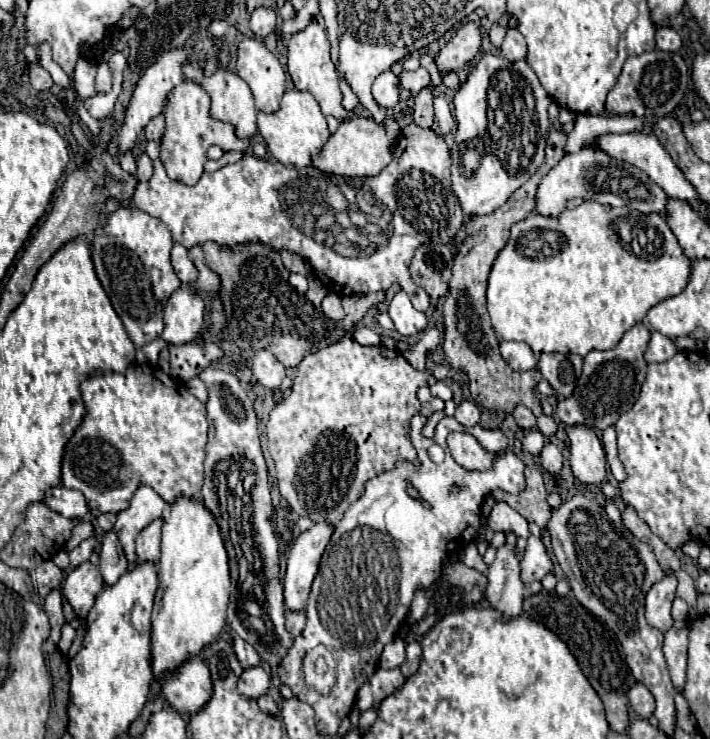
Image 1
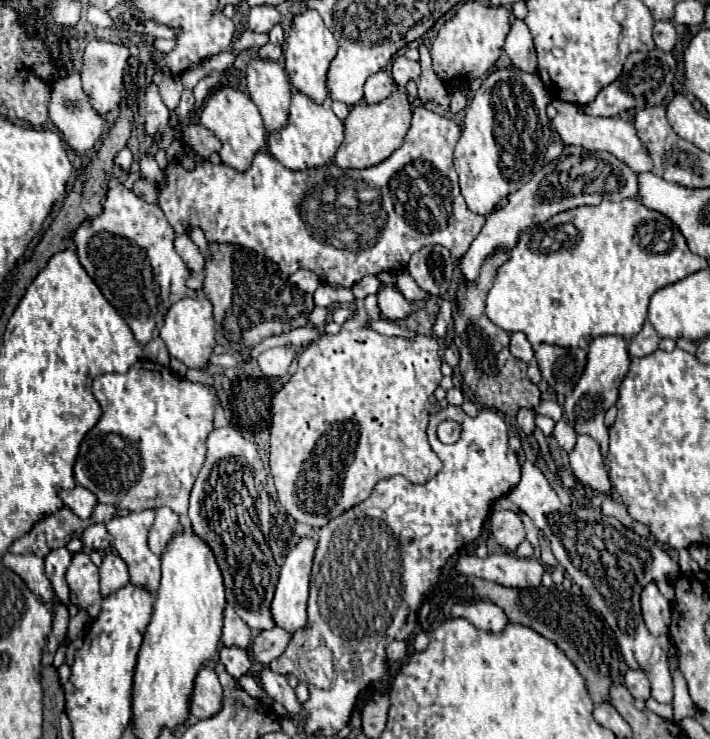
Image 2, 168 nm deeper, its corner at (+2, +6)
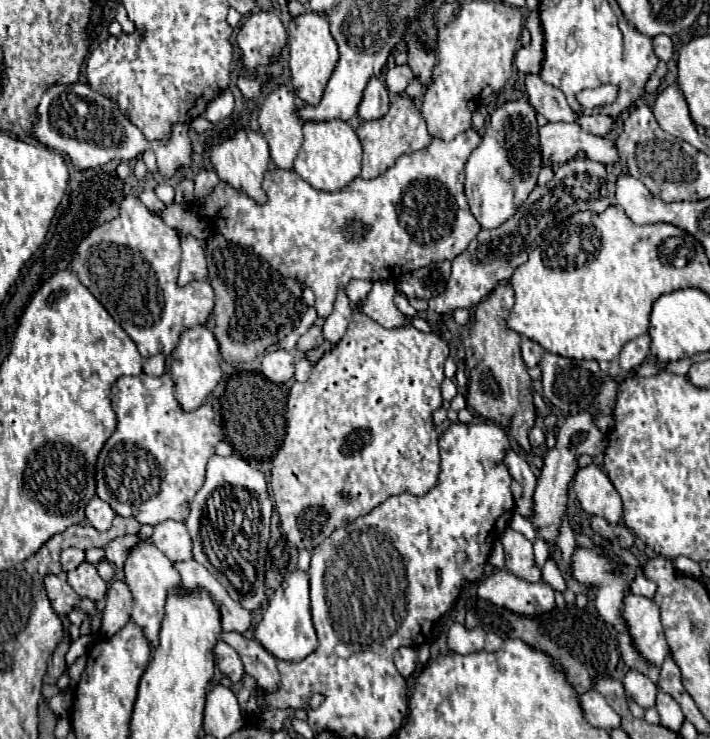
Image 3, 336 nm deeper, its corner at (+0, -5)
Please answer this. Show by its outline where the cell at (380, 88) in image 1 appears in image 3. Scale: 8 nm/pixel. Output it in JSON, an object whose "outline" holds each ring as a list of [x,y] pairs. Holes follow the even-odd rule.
{"outline":[[[373,77],[367,83],[367,89],[363,93],[363,101],[359,105],[359,117],[363,121],[367,119],[379,119],[389,111],[389,91],[385,83],[379,77]]]}

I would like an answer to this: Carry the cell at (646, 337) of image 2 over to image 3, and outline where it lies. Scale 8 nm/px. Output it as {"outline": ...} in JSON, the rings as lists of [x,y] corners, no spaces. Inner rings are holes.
{"outline":[[[645,333],[623,347],[623,351],[619,355],[619,365],[625,371],[635,371],[649,353],[651,353],[651,337],[649,337],[649,333]]]}

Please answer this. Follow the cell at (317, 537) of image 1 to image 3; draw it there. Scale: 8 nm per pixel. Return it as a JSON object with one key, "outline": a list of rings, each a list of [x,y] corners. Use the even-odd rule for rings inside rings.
{"outline":[[[295,569],[275,591],[267,609],[263,611],[263,619],[255,629],[257,641],[271,651],[277,659],[299,661],[313,653],[317,647],[317,635],[311,623],[311,607],[309,607],[309,573]]]}

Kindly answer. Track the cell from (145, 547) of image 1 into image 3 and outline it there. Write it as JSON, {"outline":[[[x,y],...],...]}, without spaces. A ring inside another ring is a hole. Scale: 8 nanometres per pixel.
{"outline":[[[163,521],[153,527],[155,545],[173,561],[189,561],[191,555],[191,537],[187,533],[185,523],[179,521]]]}

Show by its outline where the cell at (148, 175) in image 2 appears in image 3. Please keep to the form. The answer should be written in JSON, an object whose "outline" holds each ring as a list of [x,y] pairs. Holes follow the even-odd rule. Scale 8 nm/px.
{"outline":[[[159,183],[159,185],[155,187],[155,195],[157,195],[157,199],[159,199],[161,203],[171,205],[171,203],[173,203],[173,197],[175,197],[173,185],[169,185],[169,183]]]}

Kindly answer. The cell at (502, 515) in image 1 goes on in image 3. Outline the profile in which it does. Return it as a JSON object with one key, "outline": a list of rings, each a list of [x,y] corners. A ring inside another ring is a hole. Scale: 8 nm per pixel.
{"outline":[[[505,529],[499,537],[505,549],[505,567],[509,571],[515,571],[515,575],[523,575],[523,579],[539,581],[541,571],[533,563],[533,545],[527,541],[521,533],[513,529]]]}

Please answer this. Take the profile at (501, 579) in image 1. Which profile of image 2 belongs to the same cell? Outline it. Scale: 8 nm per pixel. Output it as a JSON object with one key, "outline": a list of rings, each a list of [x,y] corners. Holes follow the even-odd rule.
{"outline":[[[485,600],[477,602],[473,606],[453,606],[451,616],[453,618],[465,618],[477,630],[491,632],[491,634],[501,632],[507,624],[507,616],[503,614],[503,610],[491,602],[485,602]]]}

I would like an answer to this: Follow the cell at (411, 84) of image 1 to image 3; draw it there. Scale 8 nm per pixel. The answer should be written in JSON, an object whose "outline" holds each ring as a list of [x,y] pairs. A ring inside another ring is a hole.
{"outline":[[[395,65],[395,67],[391,67],[391,69],[387,71],[385,83],[387,83],[387,89],[389,89],[391,93],[403,93],[405,87],[409,85],[409,81],[411,81],[413,77],[415,77],[415,75],[413,75],[413,71],[411,71],[409,65],[403,65],[403,67]]]}

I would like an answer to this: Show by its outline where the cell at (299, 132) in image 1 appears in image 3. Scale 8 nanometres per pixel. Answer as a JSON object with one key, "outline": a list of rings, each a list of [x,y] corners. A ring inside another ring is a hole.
{"outline":[[[303,121],[303,145],[295,157],[293,171],[321,191],[339,191],[361,171],[361,143],[345,121]]]}

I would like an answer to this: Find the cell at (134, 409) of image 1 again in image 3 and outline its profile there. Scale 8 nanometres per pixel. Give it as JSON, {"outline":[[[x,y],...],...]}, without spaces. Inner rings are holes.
{"outline":[[[145,373],[139,377],[119,377],[111,389],[111,407],[117,413],[117,429],[97,457],[97,497],[109,503],[117,515],[135,517],[141,525],[157,525],[167,519],[185,521],[189,515],[189,501],[203,485],[207,459],[223,439],[223,429],[215,423],[213,407],[203,403],[193,413],[183,411],[173,393],[173,379],[167,373],[161,377],[149,377]]]}

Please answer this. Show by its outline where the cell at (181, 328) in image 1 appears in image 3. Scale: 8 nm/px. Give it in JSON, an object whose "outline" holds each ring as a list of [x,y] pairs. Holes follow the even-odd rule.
{"outline":[[[195,325],[181,333],[171,353],[171,377],[175,383],[175,395],[185,411],[193,411],[199,403],[205,403],[207,395],[217,387],[221,379],[219,357],[219,343],[205,325]]]}

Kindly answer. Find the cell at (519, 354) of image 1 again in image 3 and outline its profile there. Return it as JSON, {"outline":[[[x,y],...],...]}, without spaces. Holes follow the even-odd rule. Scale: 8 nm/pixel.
{"outline":[[[527,337],[521,339],[521,357],[523,357],[527,367],[535,367],[539,363],[541,355],[543,355],[543,349],[539,347],[539,343],[535,343],[535,341],[527,339]]]}

